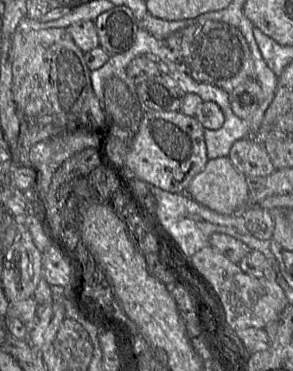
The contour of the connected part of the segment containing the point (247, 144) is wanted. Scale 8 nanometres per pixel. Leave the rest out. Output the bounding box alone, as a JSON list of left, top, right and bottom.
[228,136,276,177]

